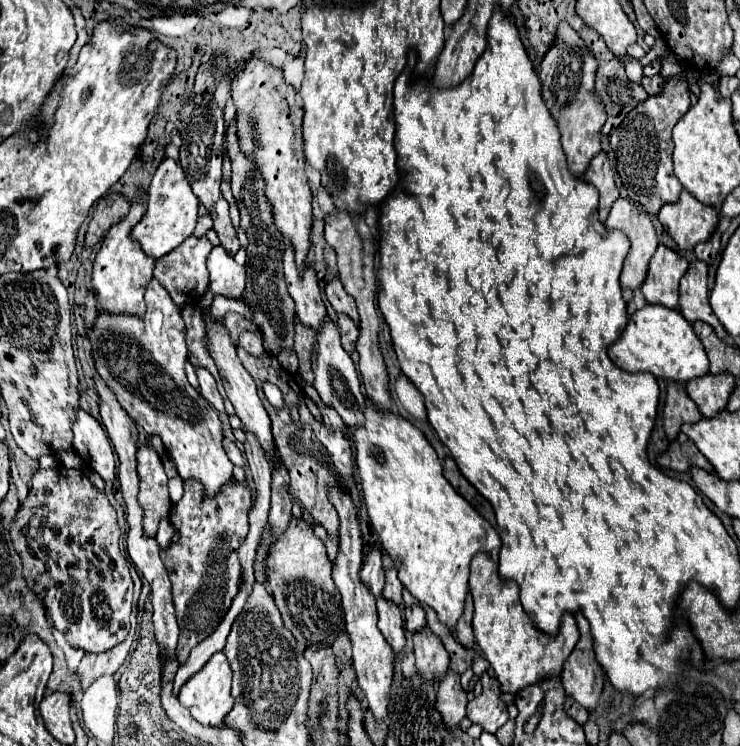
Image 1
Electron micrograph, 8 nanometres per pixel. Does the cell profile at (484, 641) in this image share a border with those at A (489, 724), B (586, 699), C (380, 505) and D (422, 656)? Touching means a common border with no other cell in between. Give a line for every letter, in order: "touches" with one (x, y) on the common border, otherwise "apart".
A: touches (499, 685)
B: touches (575, 644)
C: touches (470, 565)
D: apart

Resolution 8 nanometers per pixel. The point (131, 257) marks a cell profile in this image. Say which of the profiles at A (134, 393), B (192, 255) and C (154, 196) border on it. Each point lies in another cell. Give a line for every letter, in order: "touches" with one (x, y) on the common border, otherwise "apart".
A: touches (129, 314)
B: touches (153, 269)
C: touches (138, 241)

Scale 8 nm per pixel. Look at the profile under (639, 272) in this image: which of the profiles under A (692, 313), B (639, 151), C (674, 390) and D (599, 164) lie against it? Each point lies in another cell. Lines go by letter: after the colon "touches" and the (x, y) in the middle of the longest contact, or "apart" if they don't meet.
A: apart
B: touches (636, 205)
C: apart
D: touches (611, 208)

